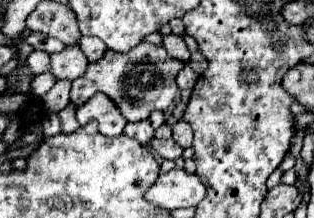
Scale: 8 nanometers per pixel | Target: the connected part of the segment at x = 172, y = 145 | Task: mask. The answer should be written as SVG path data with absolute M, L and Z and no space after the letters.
M153 137L153 139L149 141L149 145L151 145L151 149L153 149L155 153L159 153L163 159L171 159L171 161L175 161L177 157L181 157L181 153L183 153L183 149L181 149L173 139L157 139L157 137Z

